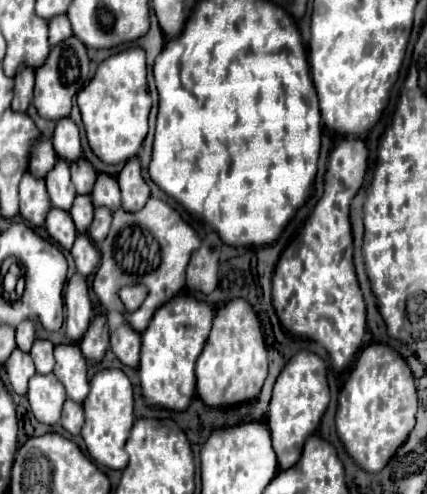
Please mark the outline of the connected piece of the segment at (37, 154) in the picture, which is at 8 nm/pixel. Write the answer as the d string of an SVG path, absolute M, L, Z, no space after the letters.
M42 138L34 146L34 152L30 156L30 174L36 178L46 178L46 174L54 168L54 164L56 164L56 156L52 142L48 138Z

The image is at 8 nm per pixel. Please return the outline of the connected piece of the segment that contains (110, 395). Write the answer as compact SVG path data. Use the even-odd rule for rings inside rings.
M116 368L98 372L90 380L90 394L84 402L84 412L86 412L86 424L82 428L82 438L88 448L88 454L106 468L124 470L128 466L128 454L124 450L124 444L134 424L134 400L128 376Z

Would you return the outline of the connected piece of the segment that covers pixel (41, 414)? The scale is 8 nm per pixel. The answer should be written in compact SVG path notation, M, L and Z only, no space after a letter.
M36 374L30 378L28 386L28 402L32 408L32 414L42 424L56 424L60 422L62 404L66 400L66 390L62 388L62 382L54 374Z

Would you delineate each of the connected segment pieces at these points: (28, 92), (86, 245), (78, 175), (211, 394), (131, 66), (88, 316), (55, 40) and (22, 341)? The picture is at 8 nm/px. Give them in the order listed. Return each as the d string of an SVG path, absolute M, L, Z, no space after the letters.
M22 68L18 76L14 78L14 100L12 100L12 110L14 112L26 112L30 102L32 102L32 90L34 90L34 72L30 68Z
M80 234L76 238L74 248L70 252L72 252L72 258L74 258L78 274L88 278L88 276L92 276L96 272L96 268L100 264L100 252L96 250L94 242L86 234Z
M84 158L76 160L74 164L70 164L70 172L72 172L72 182L76 186L78 194L90 194L96 182L96 172L92 168L92 164Z
M232 300L218 310L212 332L196 360L198 396L208 408L228 408L254 400L268 374L268 352L262 340L258 316L246 300Z
M130 48L100 62L94 78L78 92L76 102L82 112L88 144L104 164L112 166L134 158L148 134L148 116L152 108L144 50Z
M78 274L72 276L72 280L66 286L64 300L66 300L66 314L68 314L66 316L66 336L70 338L70 344L80 344L94 316L90 292L82 276Z
M56 16L54 20L48 22L48 26L50 26L50 44L52 46L56 46L62 40L72 36L72 28L70 28L70 22L66 20L66 16Z
M24 320L16 328L16 344L22 352L30 352L32 344L34 344L34 324L30 320Z

